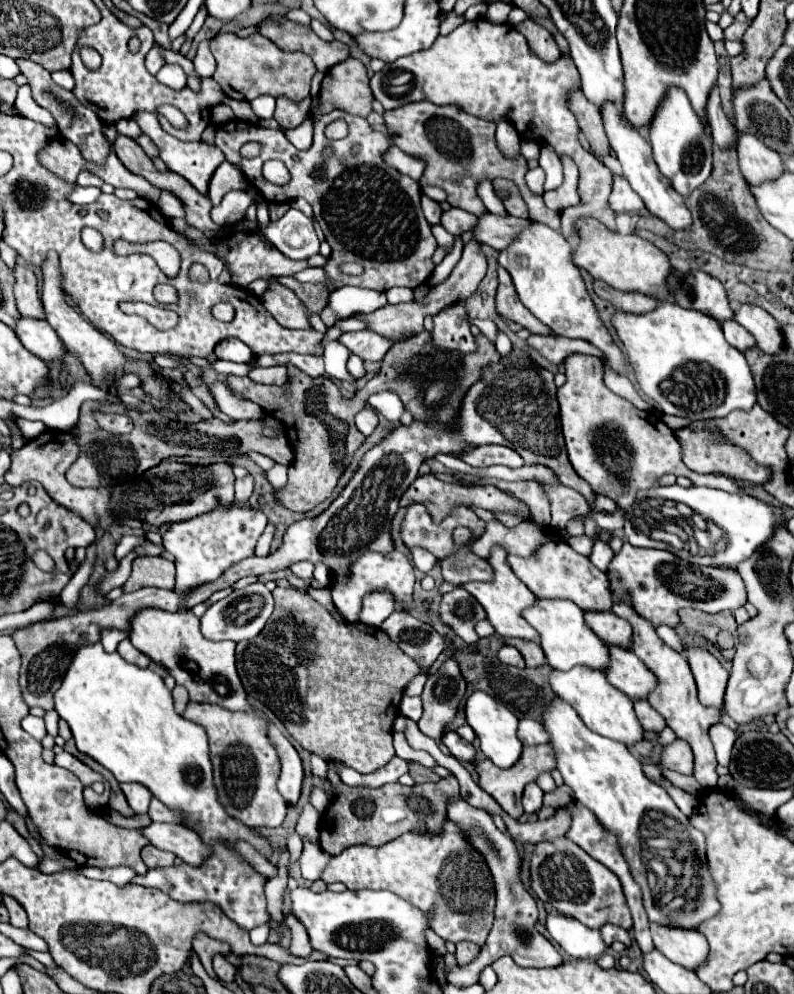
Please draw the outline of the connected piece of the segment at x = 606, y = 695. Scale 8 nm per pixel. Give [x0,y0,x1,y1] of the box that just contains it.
[550,667,644,747]

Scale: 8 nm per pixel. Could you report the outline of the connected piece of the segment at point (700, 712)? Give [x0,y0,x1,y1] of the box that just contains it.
[612,599,720,787]

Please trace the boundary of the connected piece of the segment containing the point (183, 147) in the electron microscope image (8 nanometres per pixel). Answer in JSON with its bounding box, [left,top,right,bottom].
[134,111,224,195]

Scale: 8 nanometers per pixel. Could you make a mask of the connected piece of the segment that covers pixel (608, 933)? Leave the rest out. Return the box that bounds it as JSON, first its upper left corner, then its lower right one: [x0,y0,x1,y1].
[600,925,632,947]

